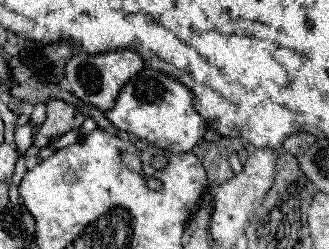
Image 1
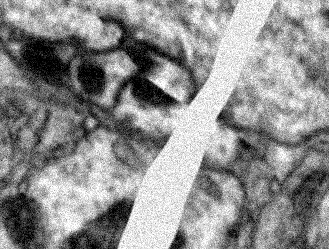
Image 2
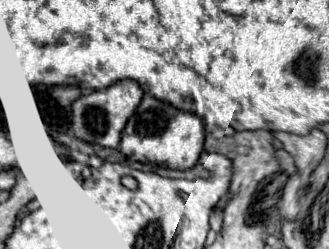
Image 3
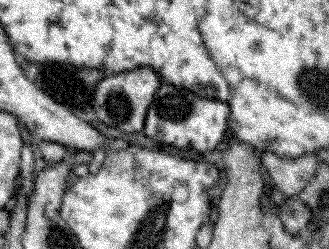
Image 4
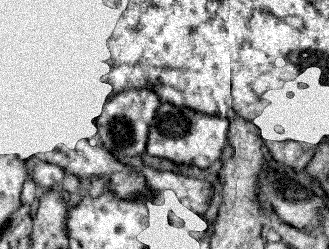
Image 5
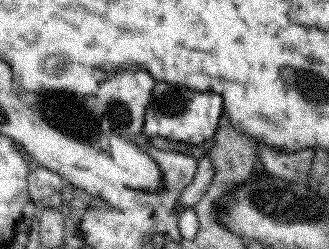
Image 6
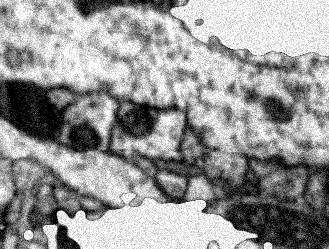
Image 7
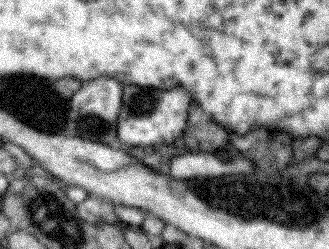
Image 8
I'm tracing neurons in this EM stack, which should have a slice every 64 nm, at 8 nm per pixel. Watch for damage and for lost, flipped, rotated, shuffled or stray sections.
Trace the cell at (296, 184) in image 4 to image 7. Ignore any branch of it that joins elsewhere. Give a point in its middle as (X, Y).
(289, 185)

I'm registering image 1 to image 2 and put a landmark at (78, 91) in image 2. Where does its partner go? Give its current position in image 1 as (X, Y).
(78, 96)

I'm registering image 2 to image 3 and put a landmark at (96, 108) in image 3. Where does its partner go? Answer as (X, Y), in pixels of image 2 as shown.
(94, 70)

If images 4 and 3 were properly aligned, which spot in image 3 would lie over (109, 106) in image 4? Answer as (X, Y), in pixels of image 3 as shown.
(89, 125)

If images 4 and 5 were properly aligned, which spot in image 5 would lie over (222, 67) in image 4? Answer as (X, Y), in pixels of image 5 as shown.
(221, 86)

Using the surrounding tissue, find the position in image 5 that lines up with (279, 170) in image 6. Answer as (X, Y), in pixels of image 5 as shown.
(286, 152)

